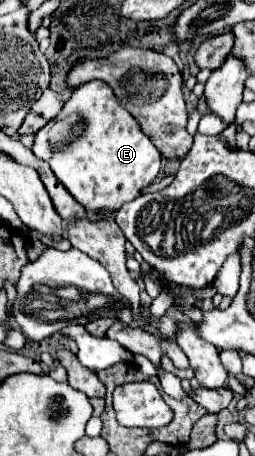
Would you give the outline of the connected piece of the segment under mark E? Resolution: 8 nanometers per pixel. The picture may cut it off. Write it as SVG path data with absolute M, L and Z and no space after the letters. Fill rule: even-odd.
M87 81L71 89L65 113L45 123L33 137L31 151L49 163L55 177L87 211L117 211L149 187L161 171L161 153L141 131L135 117L119 105L105 81Z

